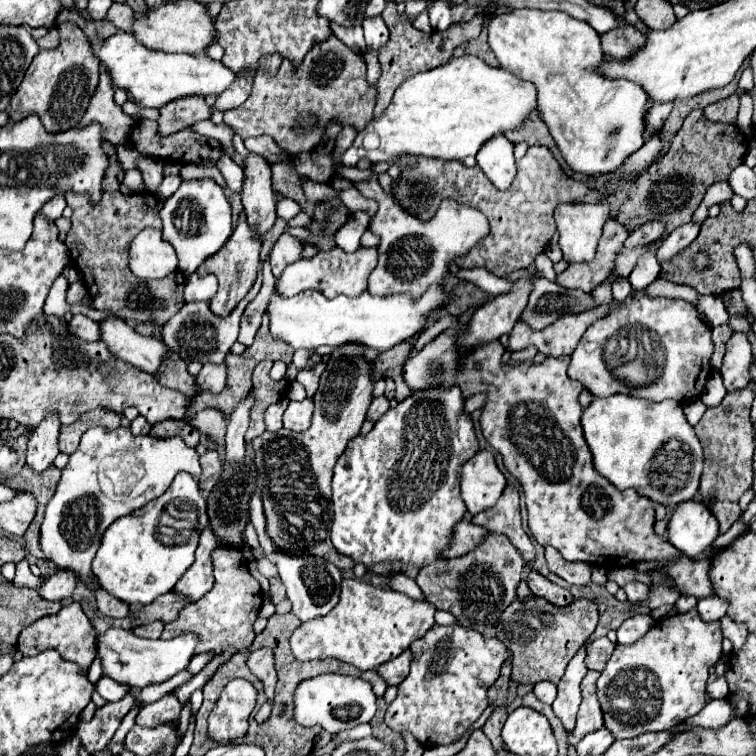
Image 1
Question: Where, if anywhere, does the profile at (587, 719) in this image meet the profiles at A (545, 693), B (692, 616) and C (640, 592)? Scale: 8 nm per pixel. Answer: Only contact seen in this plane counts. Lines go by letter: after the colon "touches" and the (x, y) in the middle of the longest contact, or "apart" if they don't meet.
A: apart
B: touches (599, 700)
C: apart

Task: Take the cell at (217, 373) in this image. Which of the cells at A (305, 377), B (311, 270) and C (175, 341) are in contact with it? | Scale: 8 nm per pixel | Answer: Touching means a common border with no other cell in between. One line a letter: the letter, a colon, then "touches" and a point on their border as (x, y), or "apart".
A: apart
B: apart
C: touches (214, 363)

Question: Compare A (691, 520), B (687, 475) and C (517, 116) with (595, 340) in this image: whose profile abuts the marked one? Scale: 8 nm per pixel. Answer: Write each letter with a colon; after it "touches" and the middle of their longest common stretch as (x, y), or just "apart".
A: apart
B: touches (640, 398)
C: apart

